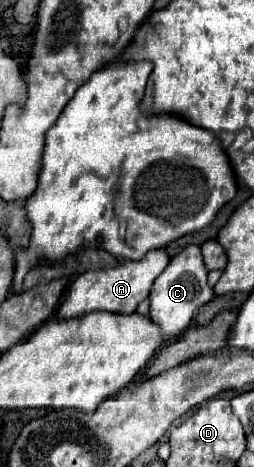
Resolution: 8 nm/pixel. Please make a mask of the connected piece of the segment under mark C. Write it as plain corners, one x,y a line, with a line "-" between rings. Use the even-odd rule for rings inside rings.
197,245
185,247
179,255
171,259
167,269
155,279
151,287
151,313
149,317
163,329
165,339
179,337
191,323
195,309
207,305
215,297
213,289
207,283
207,267
203,265
203,255

